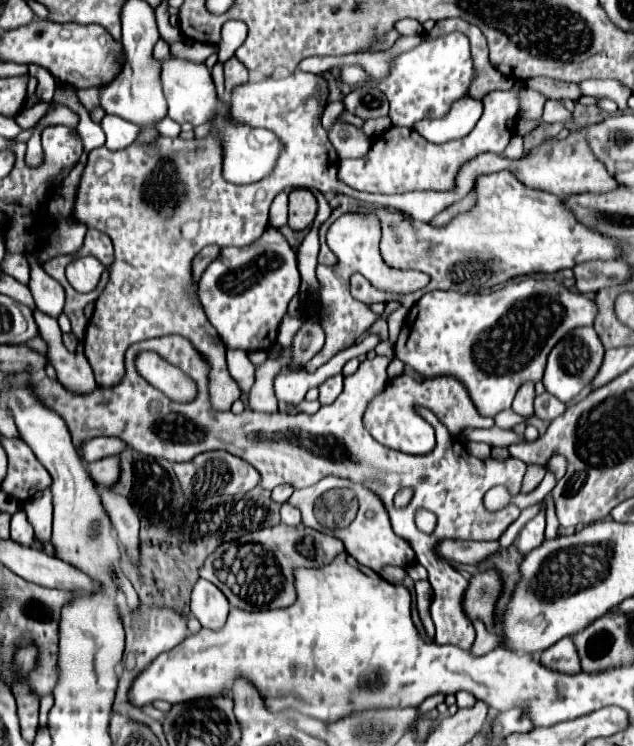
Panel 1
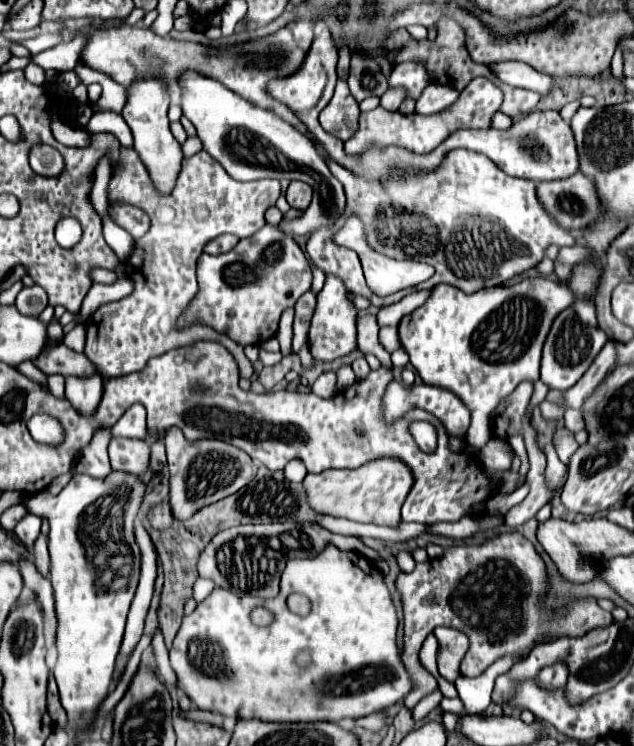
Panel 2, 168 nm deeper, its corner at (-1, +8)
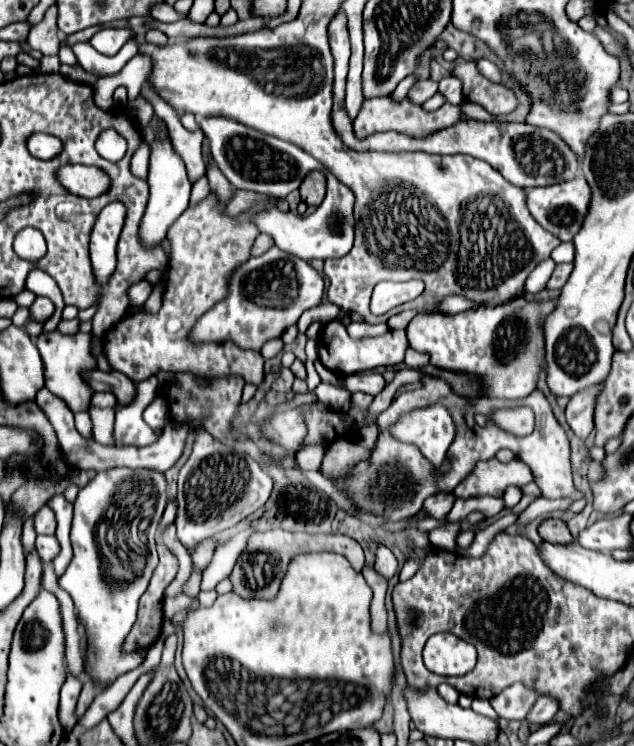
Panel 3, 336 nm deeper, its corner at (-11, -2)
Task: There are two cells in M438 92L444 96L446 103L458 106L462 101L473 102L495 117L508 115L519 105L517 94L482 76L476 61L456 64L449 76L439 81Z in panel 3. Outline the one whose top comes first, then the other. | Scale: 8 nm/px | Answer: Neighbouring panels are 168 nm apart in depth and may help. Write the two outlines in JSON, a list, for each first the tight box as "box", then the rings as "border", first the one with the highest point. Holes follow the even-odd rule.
[{"box":[449,61,518,117],"border":[[[476,61],[456,64],[449,76],[460,80],[463,101],[479,104],[495,117],[508,115],[518,108],[517,94],[510,88],[495,84],[482,76]]]},{"box":[438,76,463,106],"border":[[[447,76],[438,83],[438,92],[444,96],[446,103],[458,106],[462,104],[463,94],[460,80]]]}]

